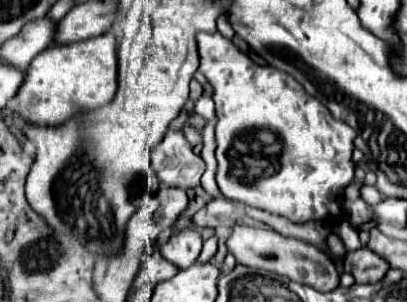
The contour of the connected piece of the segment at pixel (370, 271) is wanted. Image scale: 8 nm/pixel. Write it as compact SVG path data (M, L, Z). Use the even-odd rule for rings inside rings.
M364 247L364 249L358 249L358 251L348 251L346 253L344 271L352 273L356 277L356 283L374 285L386 275L388 265L380 255L376 255L368 247Z

